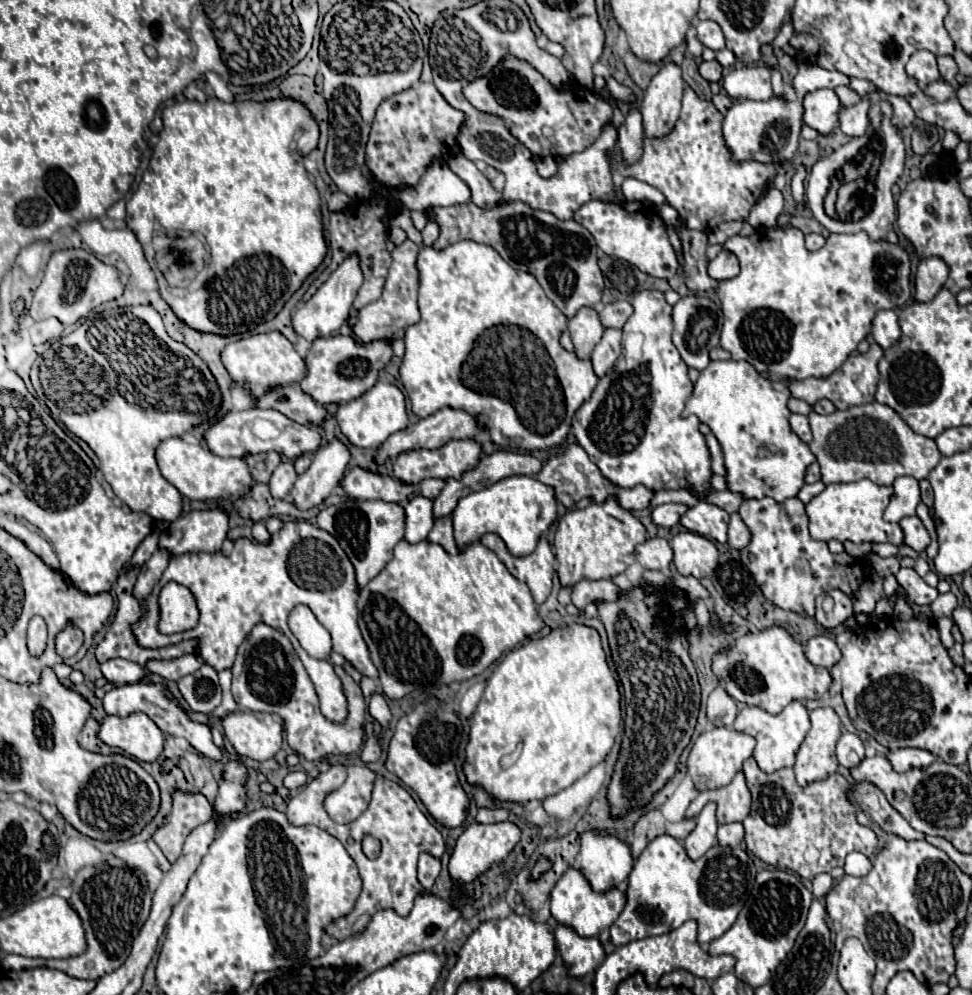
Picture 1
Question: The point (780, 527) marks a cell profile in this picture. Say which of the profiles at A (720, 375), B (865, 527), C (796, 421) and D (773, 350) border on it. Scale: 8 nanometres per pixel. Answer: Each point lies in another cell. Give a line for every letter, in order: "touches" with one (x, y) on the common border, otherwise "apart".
A: touches (770, 497)
B: touches (808, 528)
C: apart
D: apart

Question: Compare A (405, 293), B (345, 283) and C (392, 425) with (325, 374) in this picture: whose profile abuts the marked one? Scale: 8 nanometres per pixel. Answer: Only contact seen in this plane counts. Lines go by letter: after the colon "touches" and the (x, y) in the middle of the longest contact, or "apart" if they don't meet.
A: touches (372, 341)
B: touches (320, 337)
C: touches (361, 394)

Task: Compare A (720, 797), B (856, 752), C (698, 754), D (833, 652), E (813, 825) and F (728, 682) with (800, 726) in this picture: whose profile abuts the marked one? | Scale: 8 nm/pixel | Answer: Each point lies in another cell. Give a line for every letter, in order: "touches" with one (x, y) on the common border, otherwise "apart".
A: apart
B: apart
C: touches (749, 735)
D: apart
E: touches (766, 771)
F: touches (776, 713)

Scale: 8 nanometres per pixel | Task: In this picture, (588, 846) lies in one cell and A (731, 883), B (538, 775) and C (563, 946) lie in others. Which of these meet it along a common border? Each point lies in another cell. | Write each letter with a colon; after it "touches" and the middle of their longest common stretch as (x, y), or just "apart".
A: touches (631, 869)
B: apart
C: apart

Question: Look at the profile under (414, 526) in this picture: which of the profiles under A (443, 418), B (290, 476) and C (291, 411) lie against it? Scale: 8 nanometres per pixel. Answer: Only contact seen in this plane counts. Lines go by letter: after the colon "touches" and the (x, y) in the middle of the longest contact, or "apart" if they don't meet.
A: apart
B: apart
C: apart

